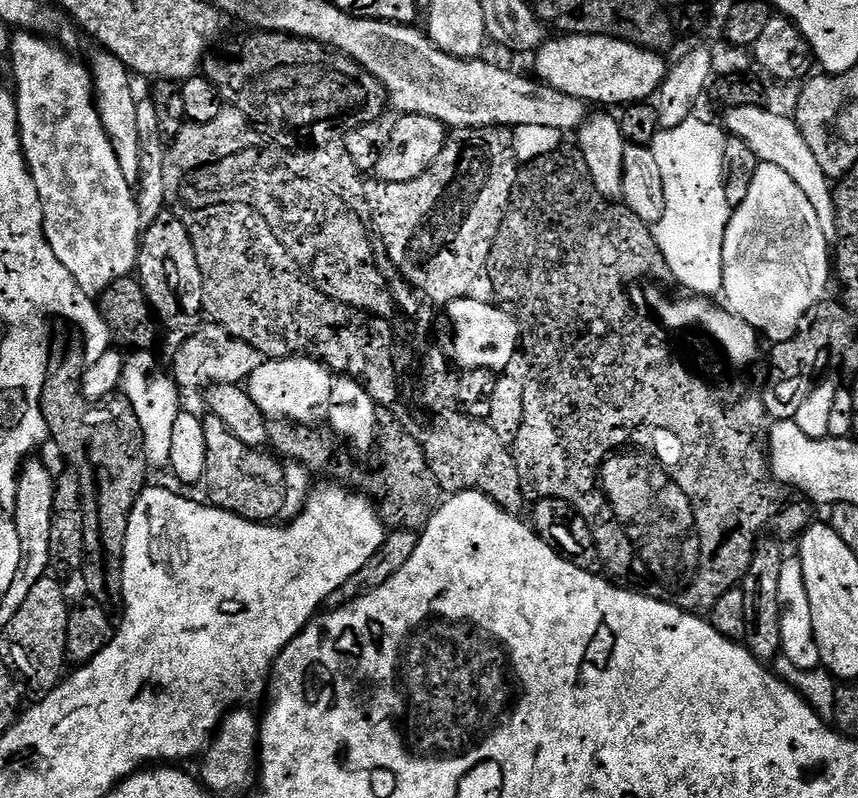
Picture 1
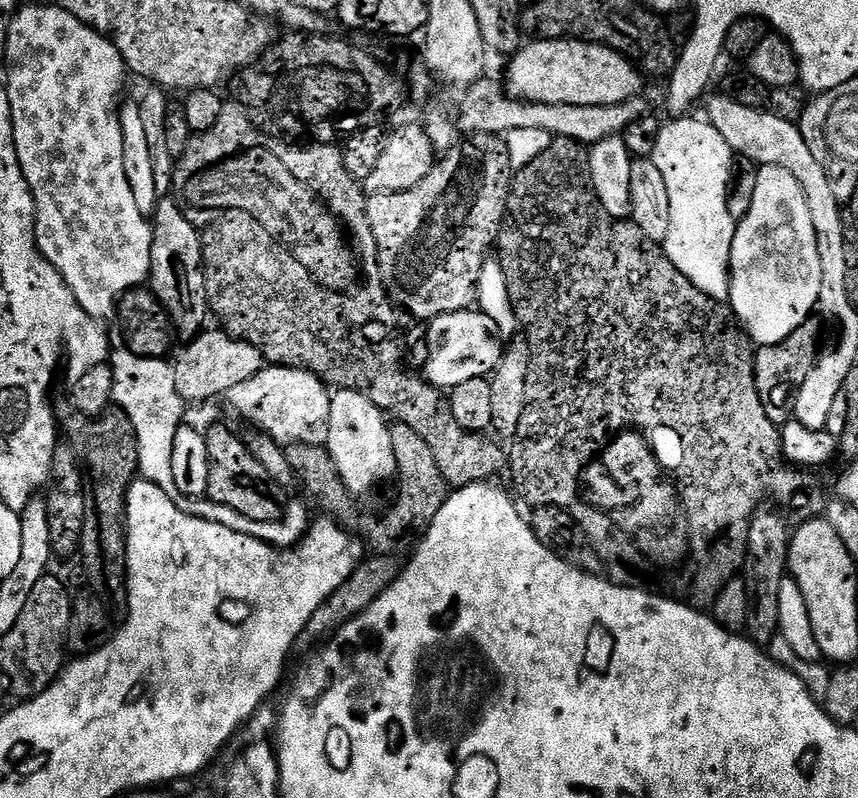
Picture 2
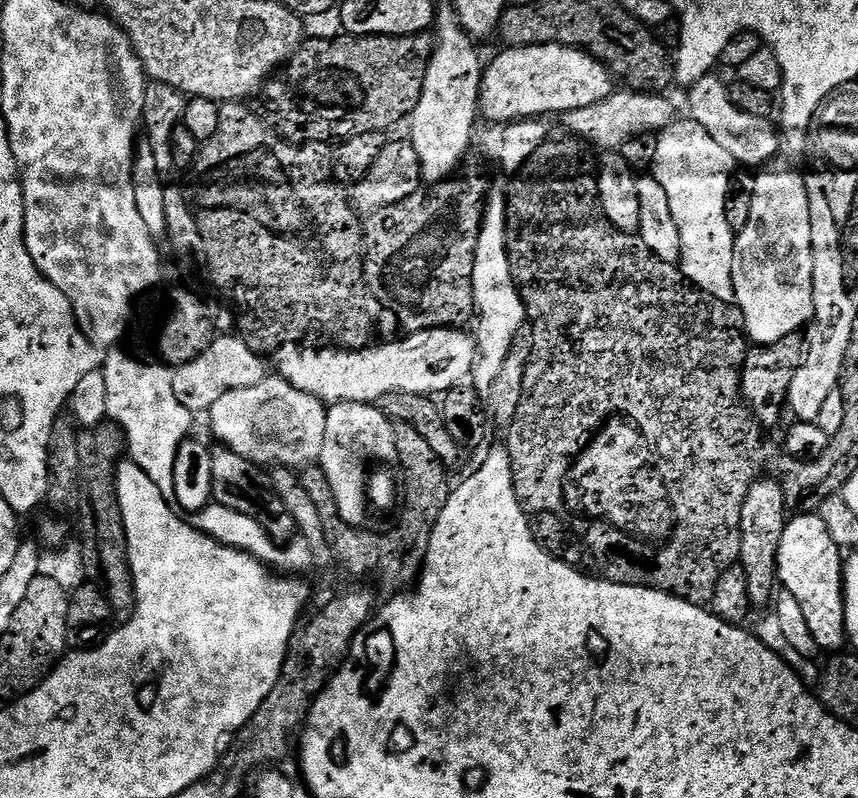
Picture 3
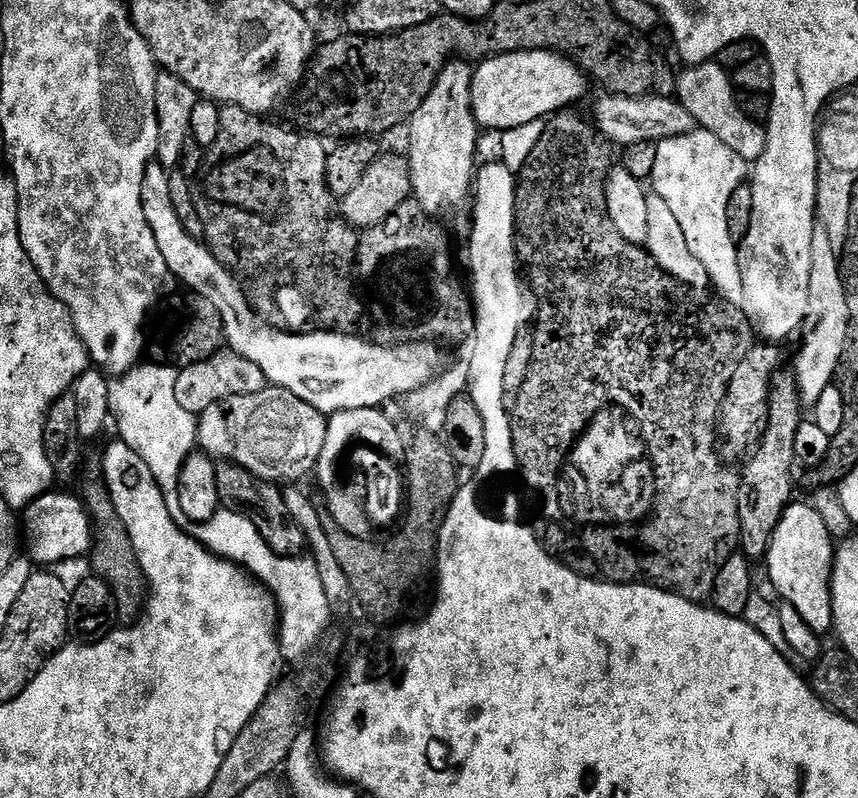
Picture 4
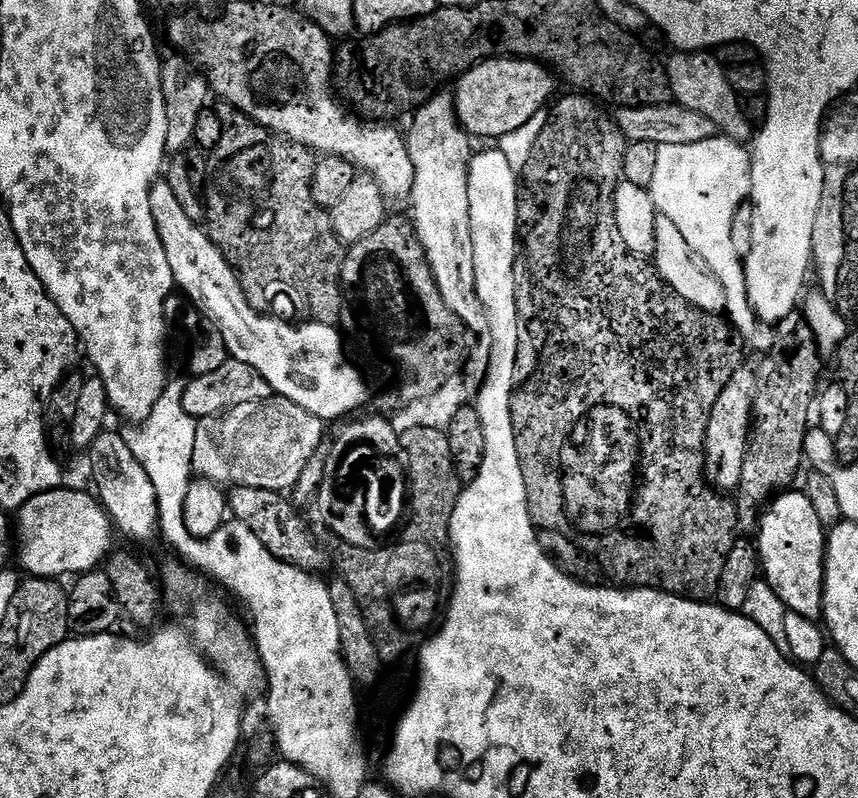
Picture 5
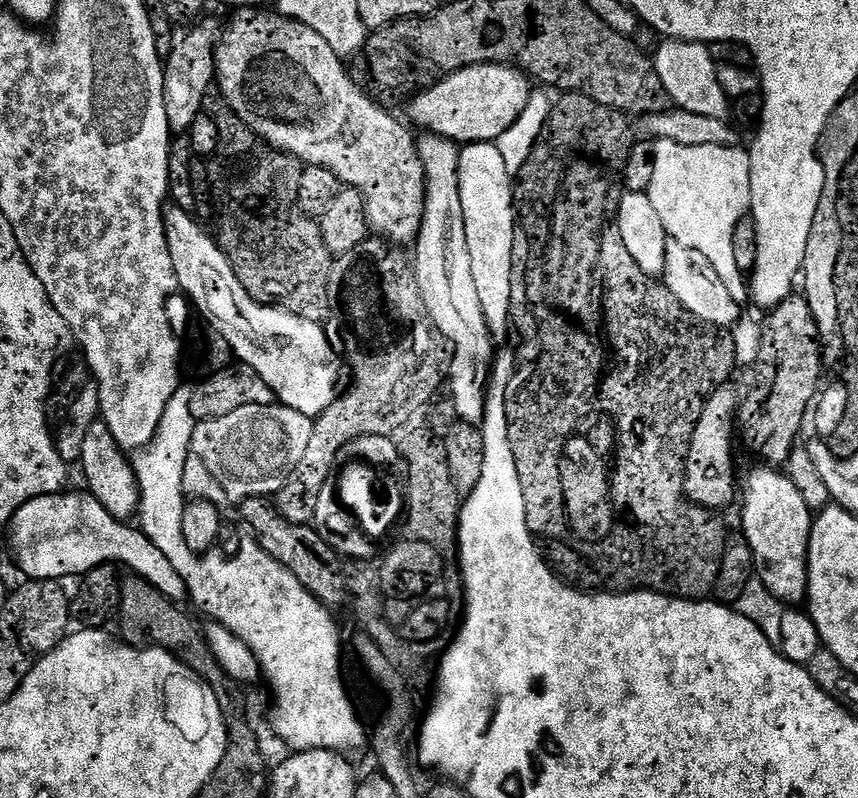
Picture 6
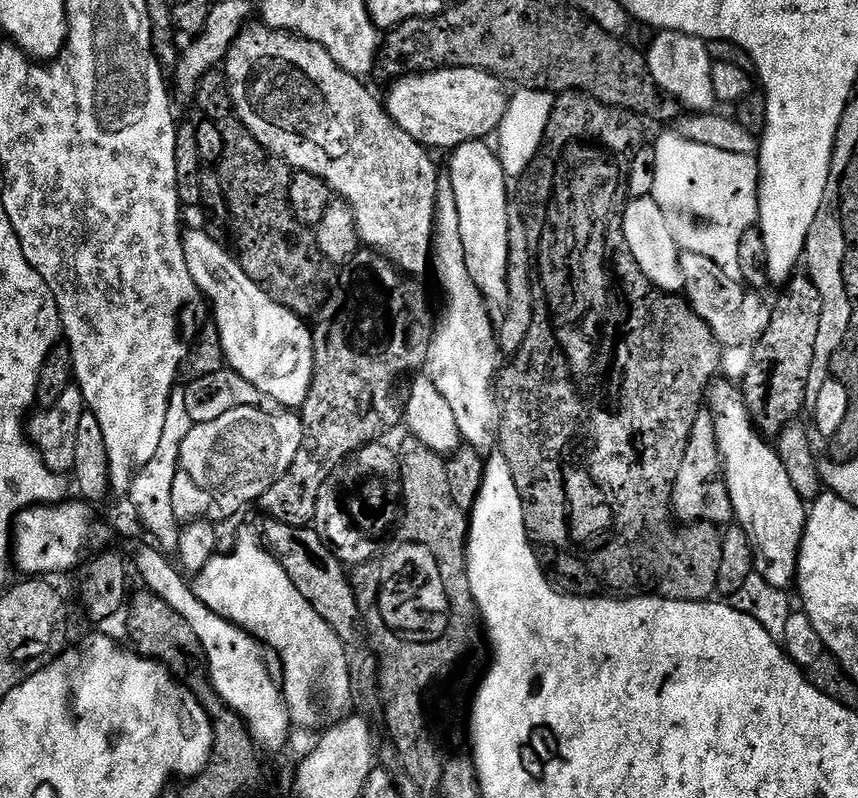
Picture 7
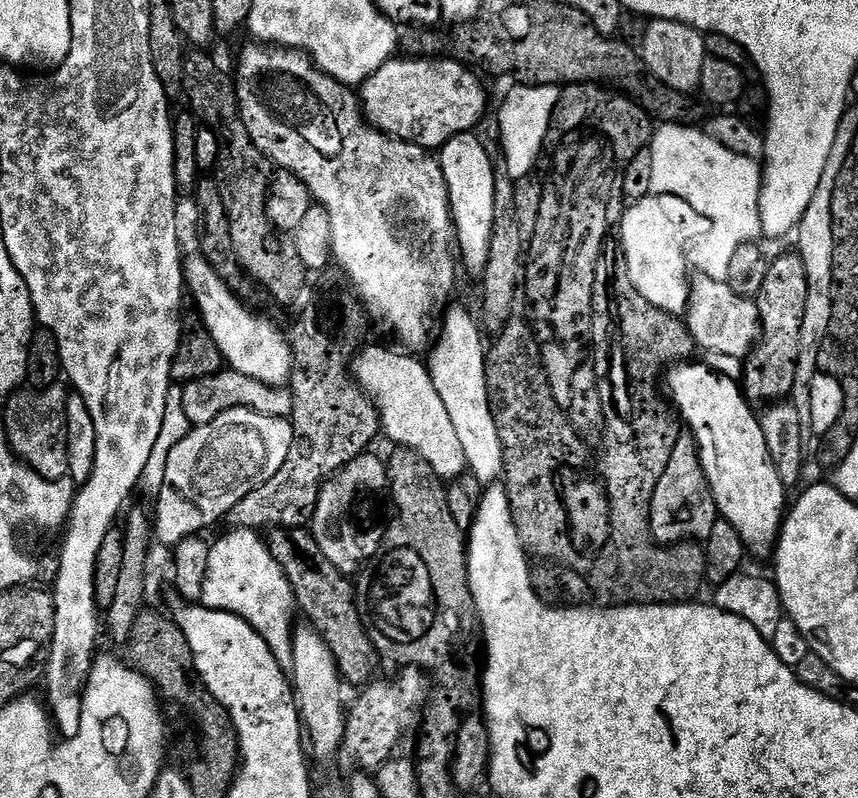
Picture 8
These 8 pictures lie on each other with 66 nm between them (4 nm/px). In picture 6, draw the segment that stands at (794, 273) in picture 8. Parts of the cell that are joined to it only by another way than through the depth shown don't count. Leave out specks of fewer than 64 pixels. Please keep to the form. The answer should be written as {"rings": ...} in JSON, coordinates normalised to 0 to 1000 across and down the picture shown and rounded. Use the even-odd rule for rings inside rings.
{"rings":[[[924,368],[916,372],[907,385],[894,392],[895,407],[889,407],[883,440],[886,447],[881,451],[881,472],[876,482],[865,496],[860,513],[860,536],[867,540],[867,556],[881,571],[887,571],[895,584],[914,584],[918,571],[929,560],[932,540],[944,521],[944,513],[953,495],[958,481],[958,432],[953,404],[949,398],[946,386],[937,368]]]}

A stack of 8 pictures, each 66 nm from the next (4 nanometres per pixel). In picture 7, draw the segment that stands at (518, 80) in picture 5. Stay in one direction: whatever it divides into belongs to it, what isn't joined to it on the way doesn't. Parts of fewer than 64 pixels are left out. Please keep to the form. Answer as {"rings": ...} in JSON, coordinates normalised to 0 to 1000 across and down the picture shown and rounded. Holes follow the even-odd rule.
{"rings":[[[508,85],[505,90],[491,90],[467,95],[450,120],[452,147],[465,160],[473,163],[478,173],[483,173],[488,180],[493,180],[500,188],[507,185],[522,185],[530,188],[544,175],[564,175],[579,164],[590,143],[593,117],[587,117],[589,102],[571,90],[563,90],[561,85]]]}

